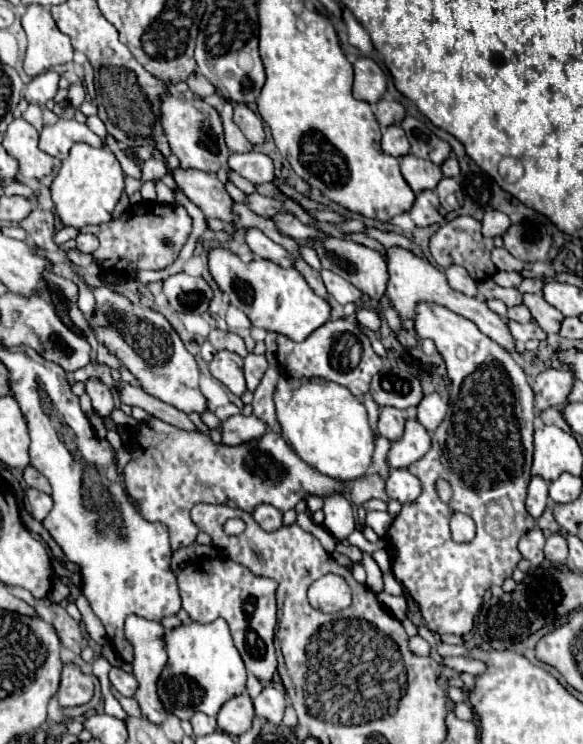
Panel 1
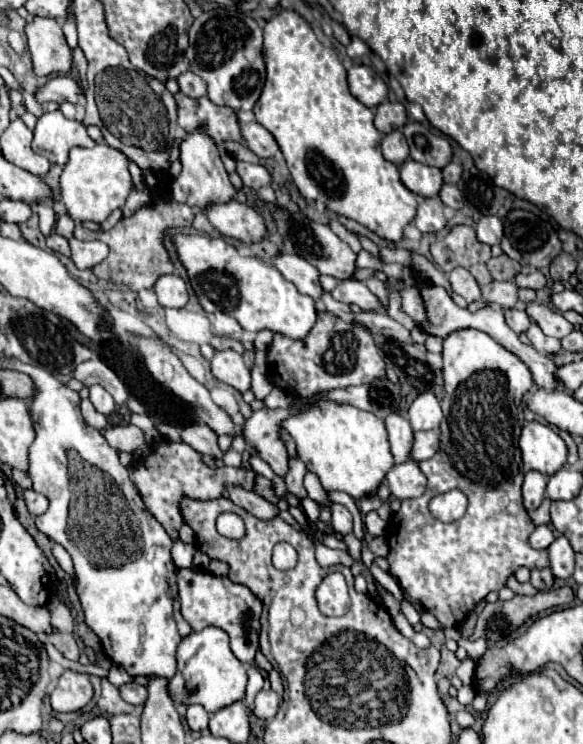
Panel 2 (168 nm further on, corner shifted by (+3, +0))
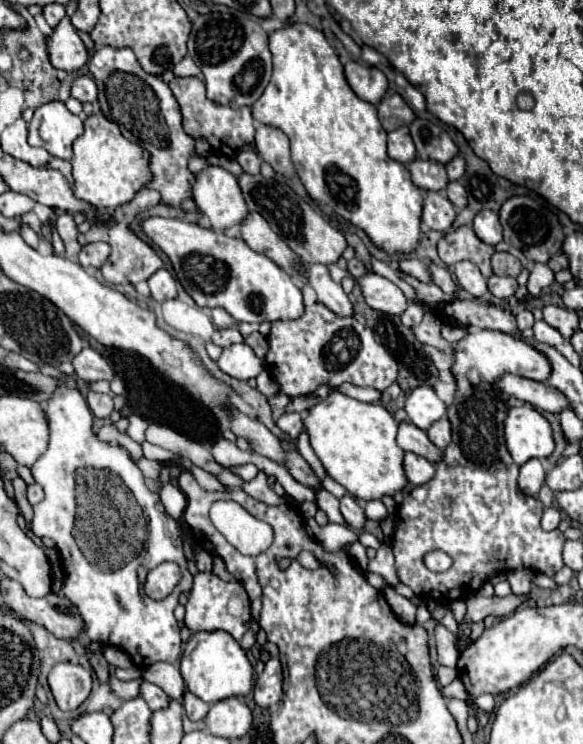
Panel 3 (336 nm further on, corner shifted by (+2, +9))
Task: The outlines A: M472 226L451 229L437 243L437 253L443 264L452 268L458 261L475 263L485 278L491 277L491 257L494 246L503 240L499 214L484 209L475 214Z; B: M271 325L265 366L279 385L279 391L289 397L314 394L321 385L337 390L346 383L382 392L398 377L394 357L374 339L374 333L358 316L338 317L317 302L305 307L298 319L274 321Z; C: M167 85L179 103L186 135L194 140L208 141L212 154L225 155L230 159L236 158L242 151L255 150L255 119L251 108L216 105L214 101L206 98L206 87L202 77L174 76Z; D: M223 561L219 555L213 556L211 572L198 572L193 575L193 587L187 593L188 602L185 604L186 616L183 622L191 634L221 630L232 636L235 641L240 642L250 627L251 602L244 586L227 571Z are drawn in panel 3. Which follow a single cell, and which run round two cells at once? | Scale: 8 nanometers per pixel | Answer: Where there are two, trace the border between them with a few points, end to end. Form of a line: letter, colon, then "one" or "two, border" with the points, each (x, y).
A: two, border (472, 225), (475, 234), (483, 242), (493, 246)
B: one
C: one
D: two, border (211, 572), (223, 580), (237, 581)

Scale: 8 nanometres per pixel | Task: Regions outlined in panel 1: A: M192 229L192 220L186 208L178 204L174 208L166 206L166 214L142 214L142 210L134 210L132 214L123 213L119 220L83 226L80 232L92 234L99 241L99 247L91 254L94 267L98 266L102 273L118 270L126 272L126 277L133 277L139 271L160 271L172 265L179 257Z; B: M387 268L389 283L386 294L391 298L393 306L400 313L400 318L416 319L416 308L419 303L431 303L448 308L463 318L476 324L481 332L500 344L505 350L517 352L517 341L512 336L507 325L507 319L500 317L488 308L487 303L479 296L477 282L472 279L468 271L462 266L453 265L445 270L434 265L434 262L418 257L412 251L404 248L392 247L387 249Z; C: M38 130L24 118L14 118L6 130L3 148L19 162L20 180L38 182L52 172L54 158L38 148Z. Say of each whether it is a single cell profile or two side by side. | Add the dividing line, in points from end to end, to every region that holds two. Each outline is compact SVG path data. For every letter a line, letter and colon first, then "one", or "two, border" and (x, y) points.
A: one
B: two, border (444, 270), (447, 283), (452, 288), (466, 295), (477, 297)
C: one

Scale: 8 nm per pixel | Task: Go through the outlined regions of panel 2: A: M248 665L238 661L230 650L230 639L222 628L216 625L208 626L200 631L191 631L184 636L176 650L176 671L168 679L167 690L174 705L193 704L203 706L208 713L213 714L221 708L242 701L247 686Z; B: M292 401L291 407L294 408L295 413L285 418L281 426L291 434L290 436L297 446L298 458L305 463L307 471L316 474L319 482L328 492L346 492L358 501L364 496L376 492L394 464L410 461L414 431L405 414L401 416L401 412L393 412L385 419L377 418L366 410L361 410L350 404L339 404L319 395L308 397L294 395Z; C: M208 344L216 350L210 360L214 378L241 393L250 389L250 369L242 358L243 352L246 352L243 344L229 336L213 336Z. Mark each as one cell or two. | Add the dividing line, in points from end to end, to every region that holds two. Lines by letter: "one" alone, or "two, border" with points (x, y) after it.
A: one
B: two, border (384, 419), (383, 423), (387, 434), (387, 441), (394, 463)
C: two, border (216, 351), (229, 348), (234, 349), (241, 355)

